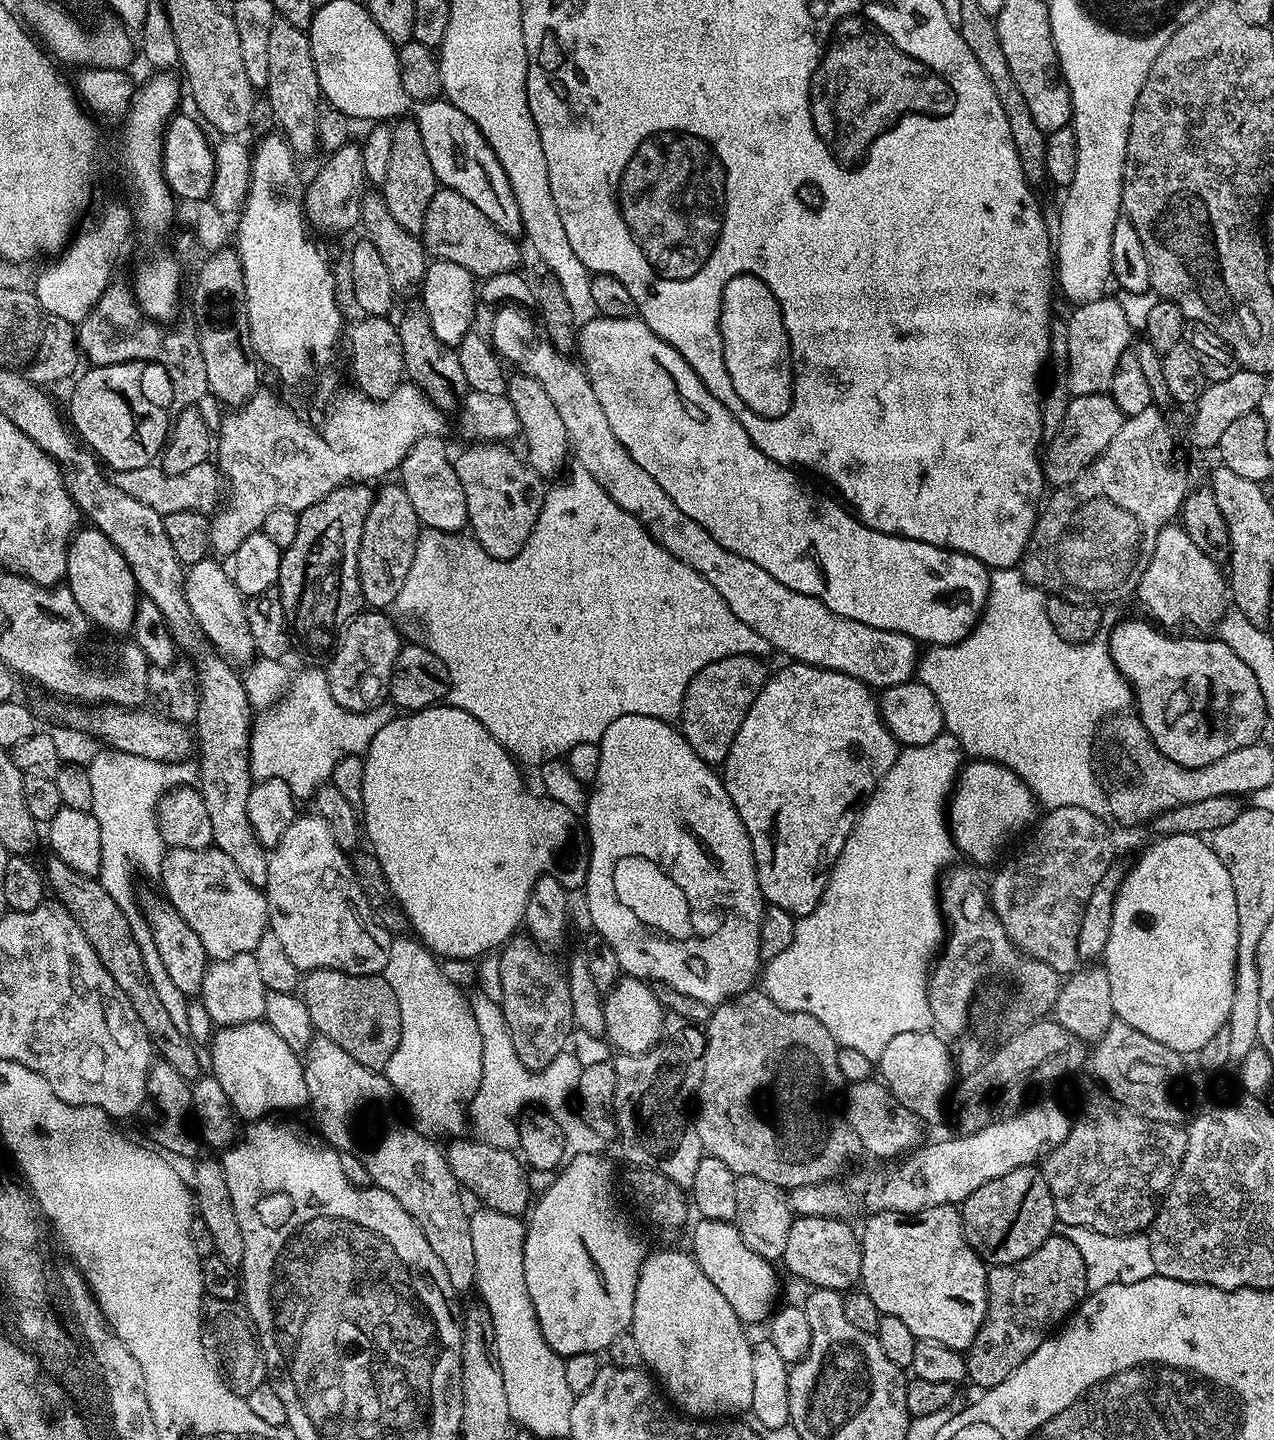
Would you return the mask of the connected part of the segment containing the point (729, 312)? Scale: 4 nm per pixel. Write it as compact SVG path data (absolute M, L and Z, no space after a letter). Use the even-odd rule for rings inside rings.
M756 276L756 288L752 288L752 280L736 279L732 288L725 289L724 300L720 300L718 334L721 361L734 386L734 394L742 398L742 406L754 410L754 414L764 420L792 412L801 374L792 352L792 327L789 327L786 307L774 290L774 284L760 284L760 276Z

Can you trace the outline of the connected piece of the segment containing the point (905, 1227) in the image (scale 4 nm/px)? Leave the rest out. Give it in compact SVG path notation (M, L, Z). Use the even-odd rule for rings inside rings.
M943 1204L921 1212L873 1212L867 1218L860 1236L862 1270L858 1284L870 1294L870 1302L883 1315L900 1319L917 1340L933 1340L942 1342L942 1346L967 1350L988 1309L988 1268L964 1237L960 1208Z

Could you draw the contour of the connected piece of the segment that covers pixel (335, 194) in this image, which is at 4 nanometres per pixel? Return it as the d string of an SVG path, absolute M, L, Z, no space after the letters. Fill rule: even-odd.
M356 142L343 144L327 159L324 169L312 181L307 181L304 189L304 215L315 231L317 228L320 232L348 232L360 224L360 202L366 192L361 145Z

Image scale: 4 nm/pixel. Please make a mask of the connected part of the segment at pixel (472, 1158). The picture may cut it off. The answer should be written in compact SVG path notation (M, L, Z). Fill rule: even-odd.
M452 1138L447 1141L449 1144L448 1148L446 1147L446 1155L450 1170L461 1189L468 1191L469 1188L480 1199L479 1203L483 1207L493 1208L502 1214L523 1217L533 1203L534 1192L532 1196L532 1188L528 1185L529 1173L521 1157L515 1151L483 1144L475 1138L460 1139L464 1138Z

